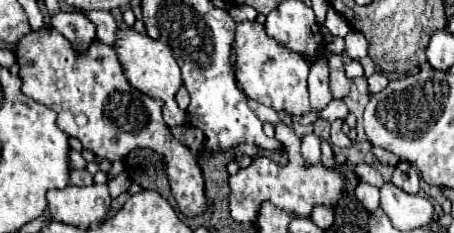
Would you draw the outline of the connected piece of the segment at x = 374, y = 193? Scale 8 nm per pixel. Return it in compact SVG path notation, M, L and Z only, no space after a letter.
M364 182L358 183L355 189L355 195L359 204L366 211L375 210L380 203L379 188L370 186Z

